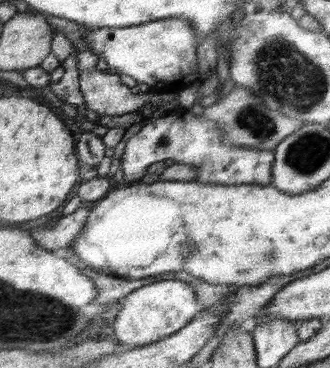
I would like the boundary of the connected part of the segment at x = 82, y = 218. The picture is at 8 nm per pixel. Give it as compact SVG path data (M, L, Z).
M79 208L73 214L59 218L56 222L31 230L32 237L36 237L44 248L51 251L72 246L80 233L88 225L88 219L94 208Z

